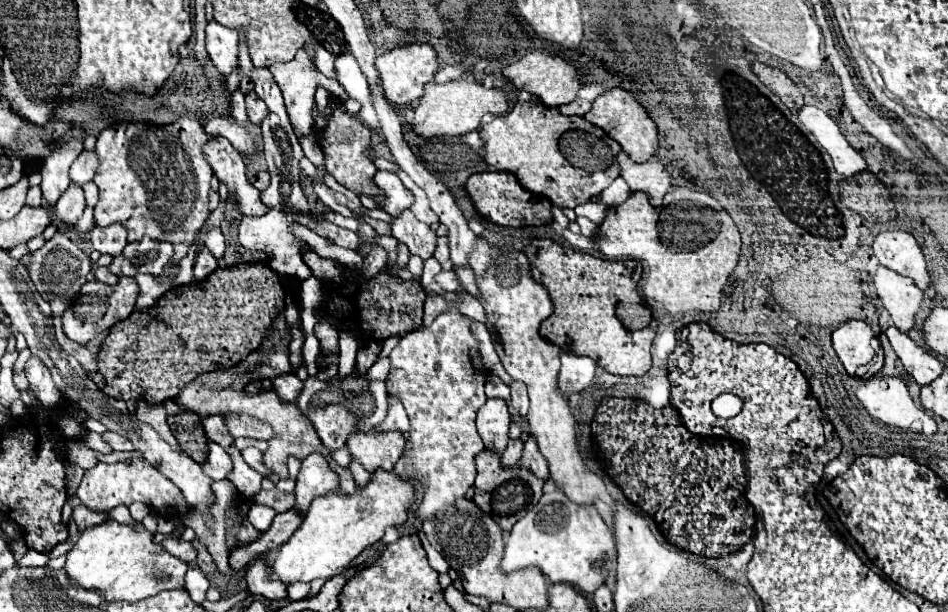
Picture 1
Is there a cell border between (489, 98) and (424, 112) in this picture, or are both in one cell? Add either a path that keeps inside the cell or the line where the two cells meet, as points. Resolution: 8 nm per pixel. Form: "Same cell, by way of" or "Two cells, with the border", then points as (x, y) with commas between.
Same cell, by way of (455, 96)

